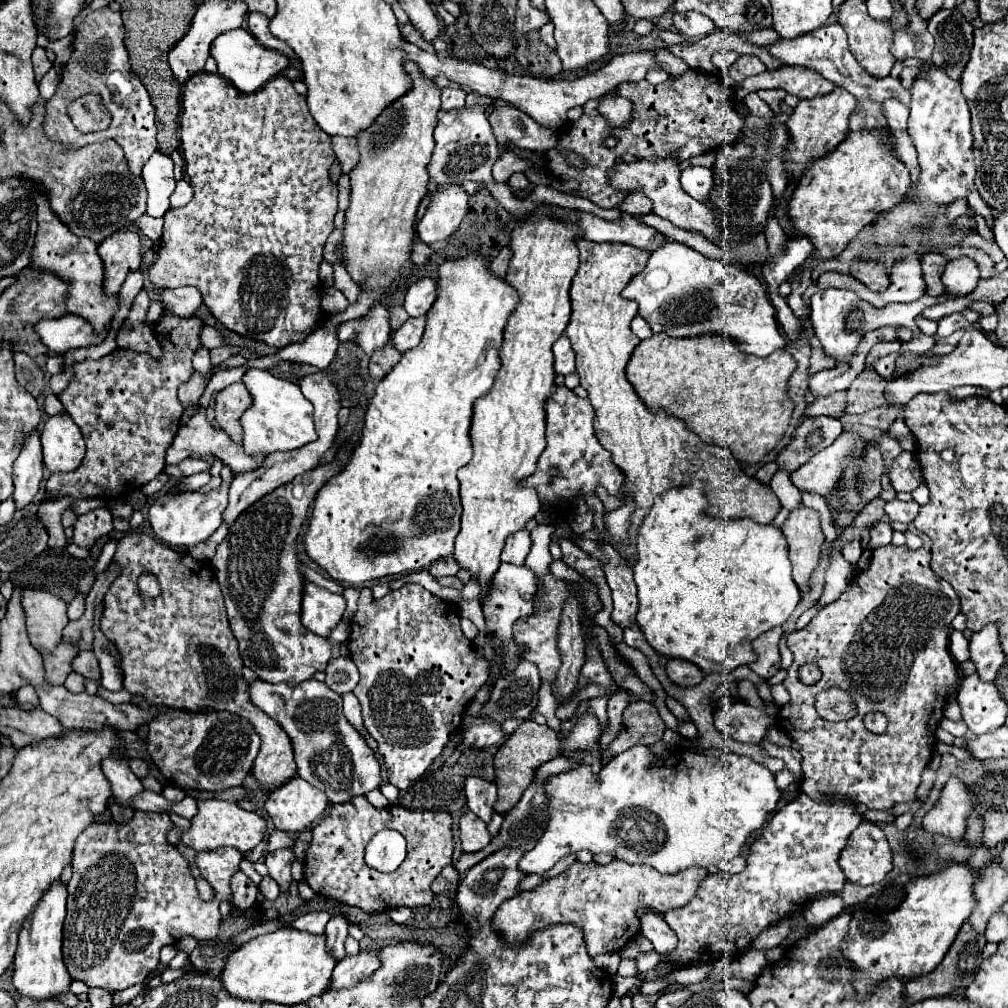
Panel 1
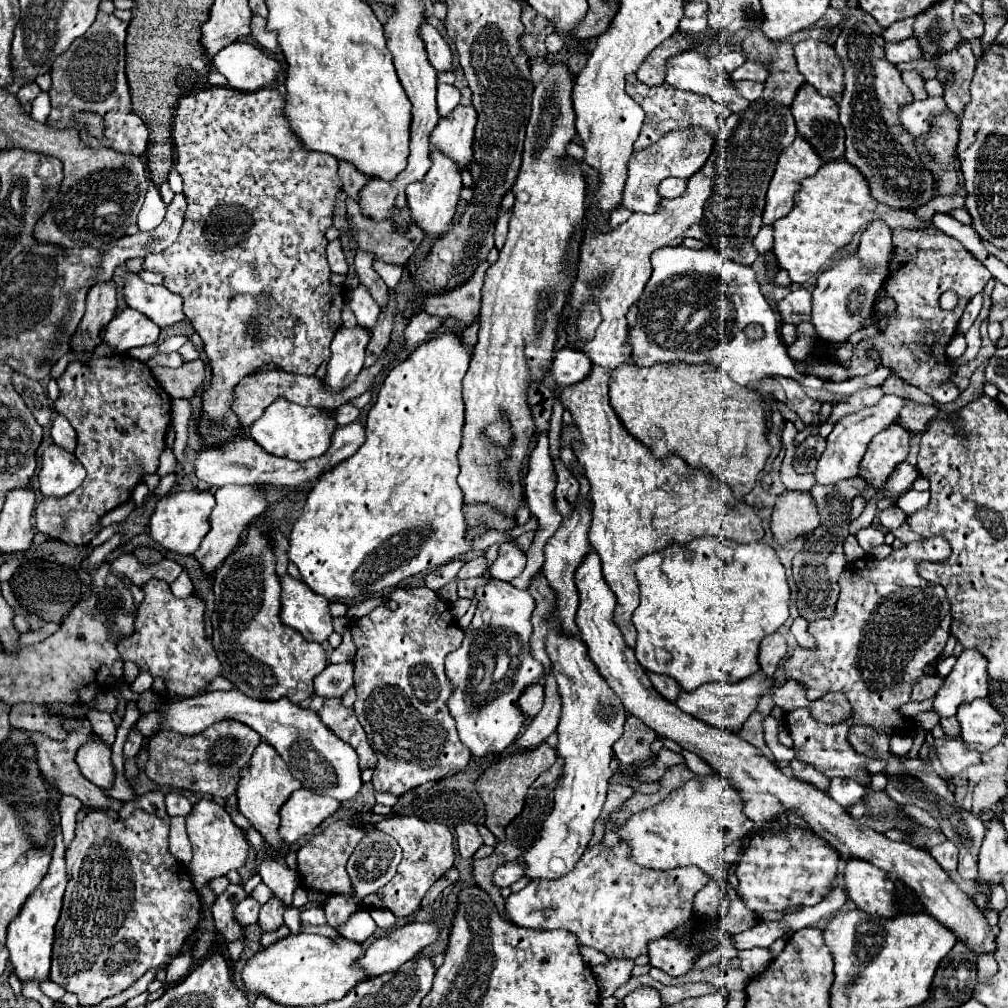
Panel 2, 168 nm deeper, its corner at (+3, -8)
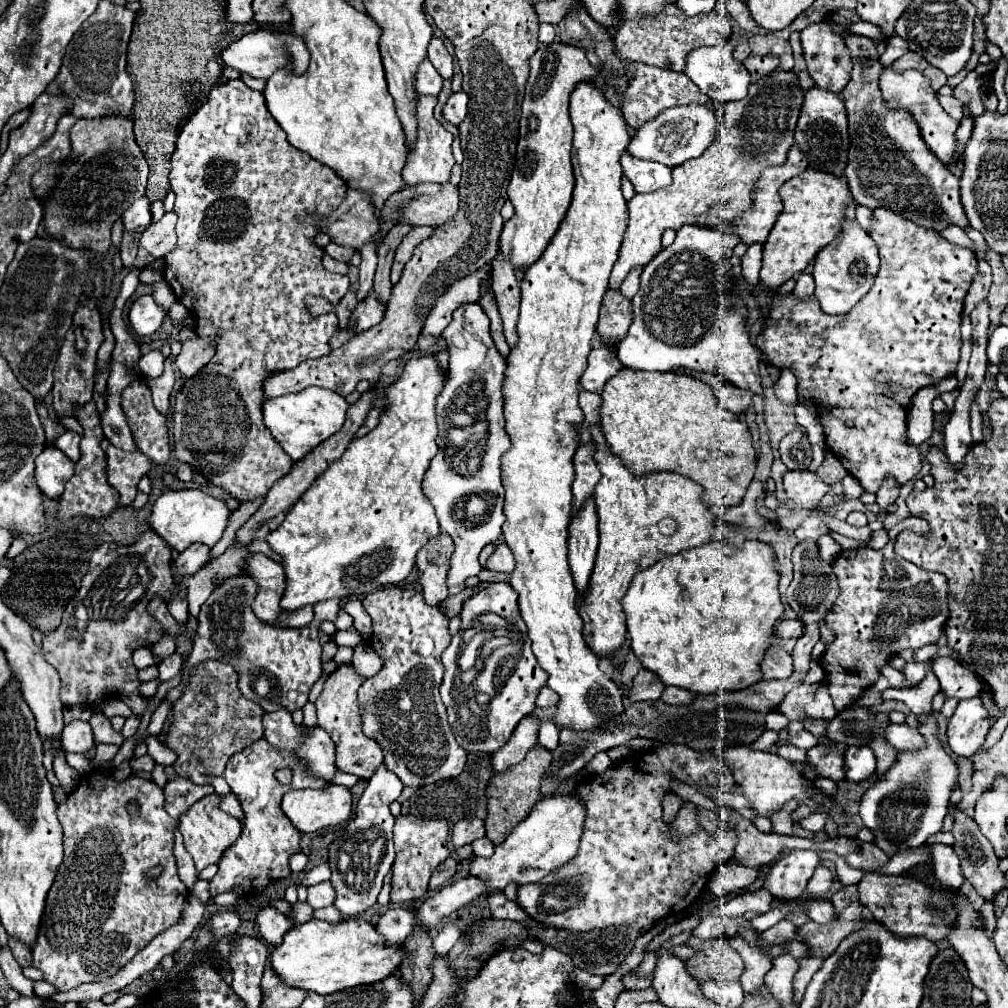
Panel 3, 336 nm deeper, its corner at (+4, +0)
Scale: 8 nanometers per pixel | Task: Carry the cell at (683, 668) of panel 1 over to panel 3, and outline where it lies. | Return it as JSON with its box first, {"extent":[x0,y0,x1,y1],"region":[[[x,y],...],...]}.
{"extent":[630,669,664,701],"region":[[[640,669],[638,675],[634,677],[632,689],[630,689],[630,699],[632,701],[658,701],[664,691],[664,683],[654,675],[652,671]]]}

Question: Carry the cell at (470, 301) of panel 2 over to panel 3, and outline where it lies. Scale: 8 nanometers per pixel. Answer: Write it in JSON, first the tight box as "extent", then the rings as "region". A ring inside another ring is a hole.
{"extent":[422,301,510,595],"region":[[[478,301],[474,303],[462,303],[454,311],[454,319],[448,325],[448,337],[444,337],[450,349],[450,361],[448,361],[448,381],[438,395],[438,417],[440,417],[440,439],[438,445],[442,453],[438,453],[430,469],[424,475],[422,489],[426,497],[432,501],[436,509],[436,517],[440,521],[440,527],[444,533],[448,533],[456,545],[454,557],[450,561],[448,571],[448,589],[450,595],[456,595],[464,589],[464,581],[470,575],[478,575],[482,571],[478,563],[480,551],[488,543],[496,543],[502,535],[502,525],[506,521],[506,515],[502,511],[504,507],[504,483],[502,483],[502,467],[500,457],[504,451],[510,449],[510,435],[506,435],[504,425],[504,395],[502,395],[502,383],[504,383],[504,371],[506,371],[506,359],[498,353],[494,347],[494,341],[490,337],[490,319],[480,307]],[[456,413],[468,413],[476,415],[480,425],[484,427],[484,435],[480,439],[480,445],[472,445],[472,441],[454,441],[450,437],[450,429],[456,427],[448,415]],[[480,495],[488,499],[488,517],[486,523],[474,523],[466,513],[458,513],[460,507],[472,497]]]}

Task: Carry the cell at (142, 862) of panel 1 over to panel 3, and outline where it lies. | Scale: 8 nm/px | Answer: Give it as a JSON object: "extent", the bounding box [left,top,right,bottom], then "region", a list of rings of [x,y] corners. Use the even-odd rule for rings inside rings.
{"extent":[32,769,190,991],"region":[[[96,769],[84,775],[78,789],[58,805],[58,819],[64,829],[64,861],[46,899],[40,933],[32,947],[32,965],[44,973],[44,981],[56,985],[60,991],[70,991],[82,983],[116,975],[156,935],[180,921],[190,893],[178,877],[174,859],[176,821],[164,811],[164,793],[154,781],[128,777],[124,783],[116,783],[112,773]],[[130,803],[138,803],[140,811],[130,813]],[[154,867],[160,867],[162,873],[148,877],[148,871]]]}

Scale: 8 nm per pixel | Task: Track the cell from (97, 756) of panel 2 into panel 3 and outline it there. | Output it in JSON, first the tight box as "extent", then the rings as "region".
{"extent":[62,721,96,755],"region":[[[72,721],[62,731],[62,749],[66,753],[80,753],[84,755],[88,749],[96,747],[94,733],[90,723],[86,721]]]}

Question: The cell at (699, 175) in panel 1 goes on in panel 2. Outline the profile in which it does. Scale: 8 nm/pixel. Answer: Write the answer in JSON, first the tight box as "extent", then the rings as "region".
{"extent":[657,177,687,199],"region":[[[667,177],[667,179],[663,179],[663,181],[659,183],[657,193],[659,193],[661,197],[667,197],[667,199],[671,199],[671,197],[679,197],[679,195],[685,191],[685,187],[687,187],[685,183],[687,183],[685,179]]]}

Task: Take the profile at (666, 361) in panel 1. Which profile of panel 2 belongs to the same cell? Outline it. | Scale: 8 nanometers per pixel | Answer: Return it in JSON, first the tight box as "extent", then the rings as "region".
{"extent":[609,363,771,499],"region":[[[625,363],[617,367],[609,379],[609,403],[623,423],[625,431],[633,435],[637,441],[649,447],[655,459],[665,459],[667,455],[681,455],[689,467],[707,469],[717,475],[733,493],[735,499],[743,499],[757,481],[759,471],[765,467],[765,461],[771,453],[771,445],[767,441],[767,423],[763,413],[763,401],[757,393],[739,387],[721,371],[713,367],[701,365],[691,367],[685,363],[677,363],[673,367],[631,367]]]}

